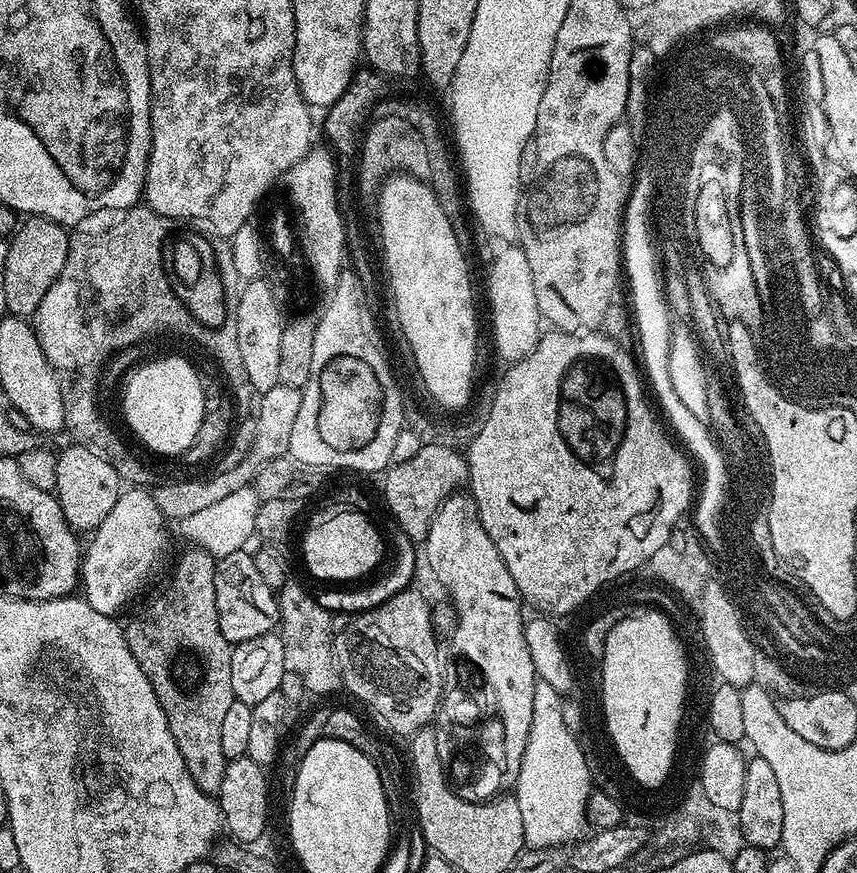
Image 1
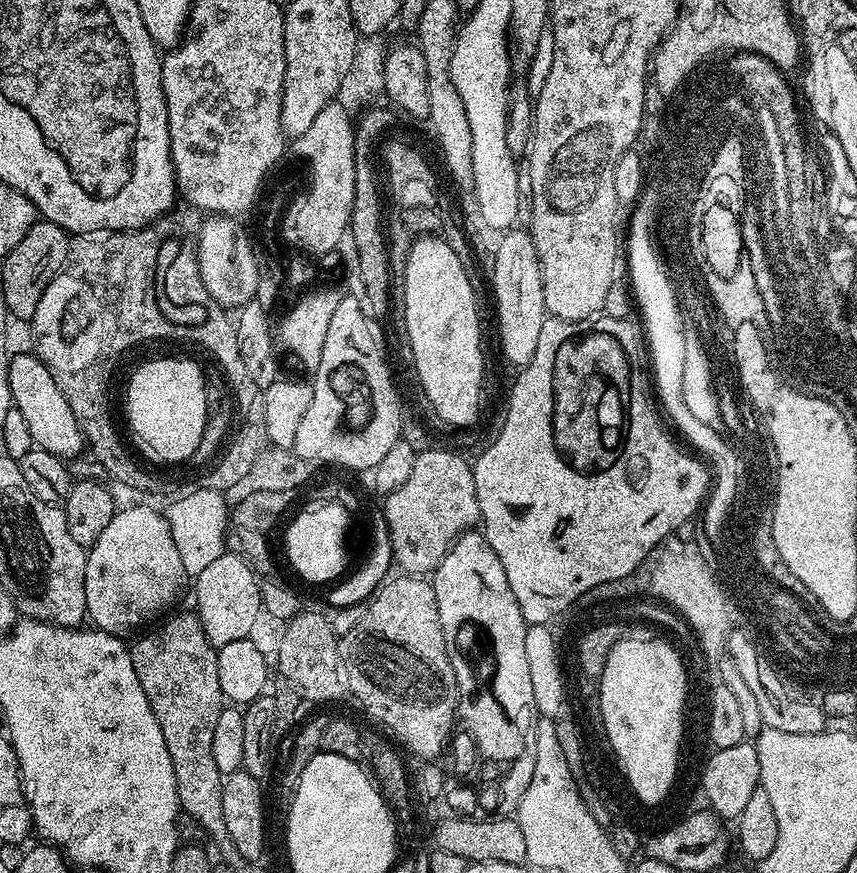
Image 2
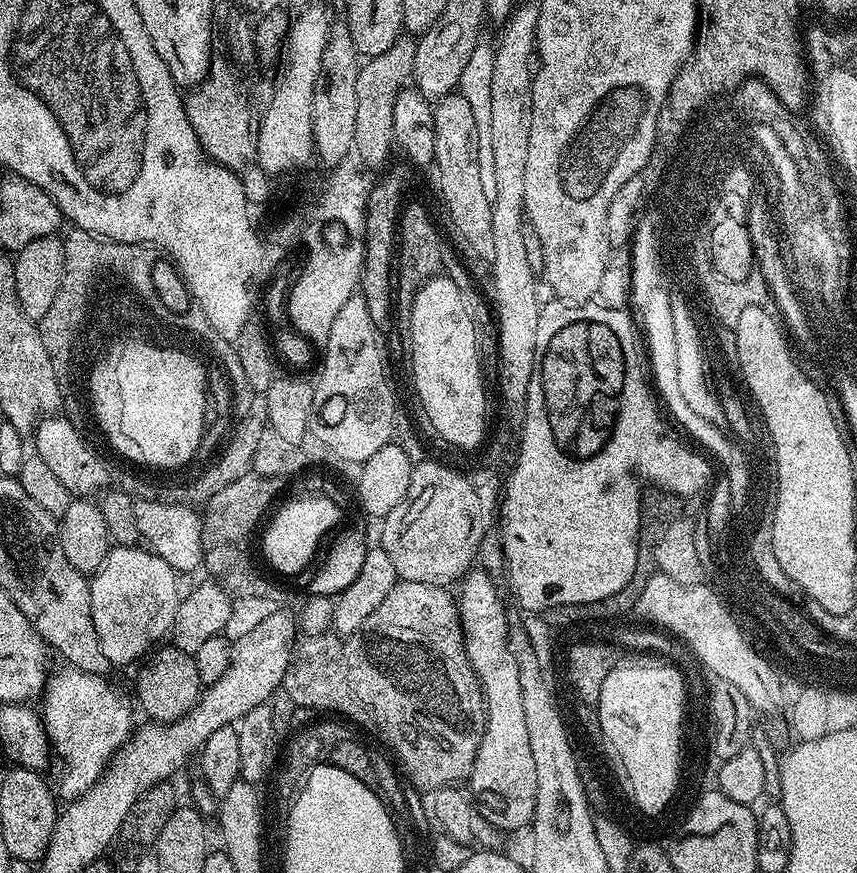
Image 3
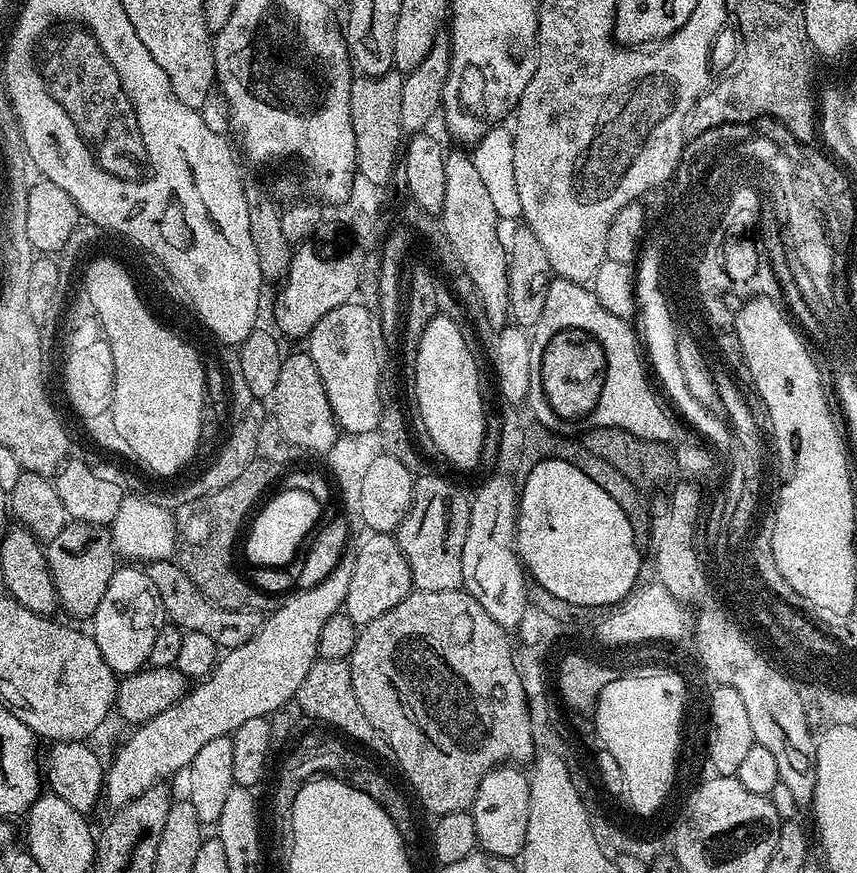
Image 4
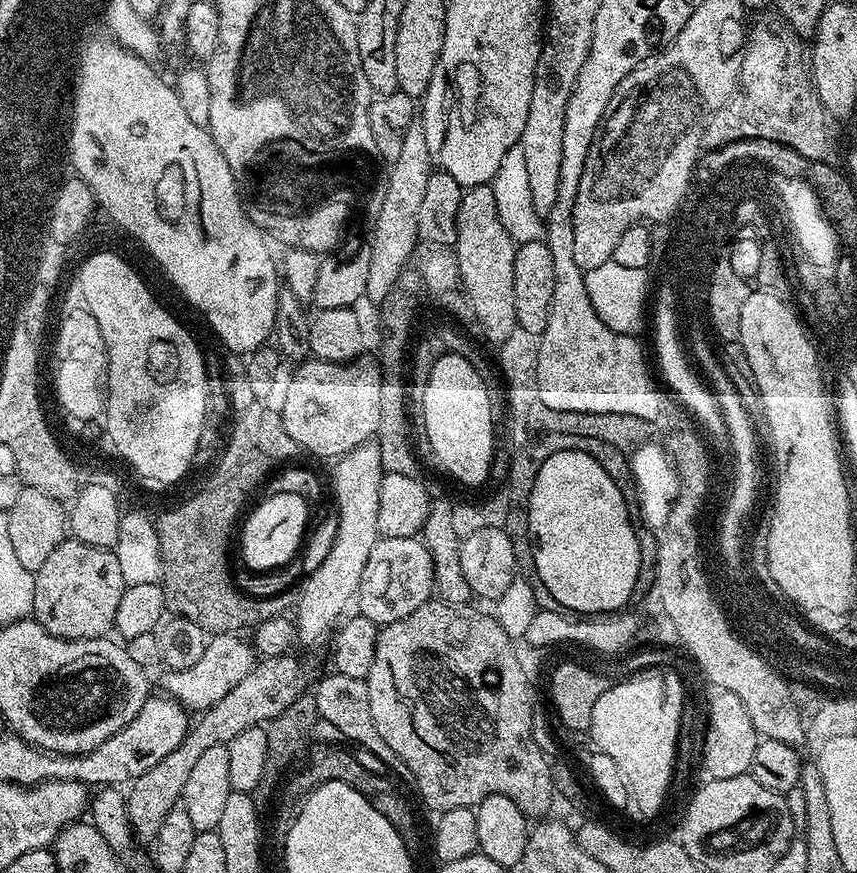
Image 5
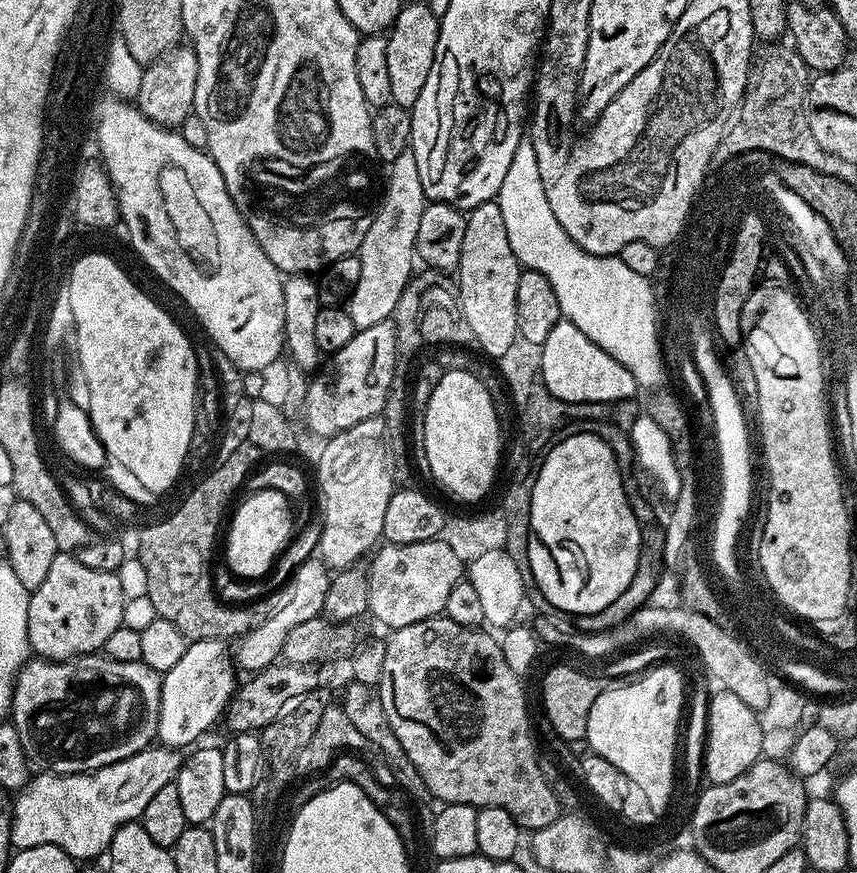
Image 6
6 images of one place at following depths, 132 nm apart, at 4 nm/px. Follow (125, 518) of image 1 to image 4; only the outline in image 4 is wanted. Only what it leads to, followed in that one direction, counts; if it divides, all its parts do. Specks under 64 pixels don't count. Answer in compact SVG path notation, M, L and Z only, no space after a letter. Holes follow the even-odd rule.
M122 566L110 580L98 604L90 632L112 671L120 676L132 675L145 667L158 630L165 620L161 599L146 572L136 566Z

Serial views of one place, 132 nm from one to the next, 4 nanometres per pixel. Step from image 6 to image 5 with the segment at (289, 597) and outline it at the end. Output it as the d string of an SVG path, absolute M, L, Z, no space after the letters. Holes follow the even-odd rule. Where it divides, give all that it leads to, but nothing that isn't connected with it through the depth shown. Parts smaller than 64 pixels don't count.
M234 632L215 633L205 643L202 658L181 672L165 671L160 684L169 697L180 701L181 706L192 714L201 714L214 706L220 699L233 690L238 682L250 674L258 661L258 653L243 635Z

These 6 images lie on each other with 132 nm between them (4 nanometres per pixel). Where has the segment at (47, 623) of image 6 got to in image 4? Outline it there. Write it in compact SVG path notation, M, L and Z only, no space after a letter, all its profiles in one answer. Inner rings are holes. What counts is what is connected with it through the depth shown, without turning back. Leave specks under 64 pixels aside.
M70 522L58 534L58 538L47 541L46 555L59 607L65 608L72 616L92 618L118 569L111 531L99 524Z

